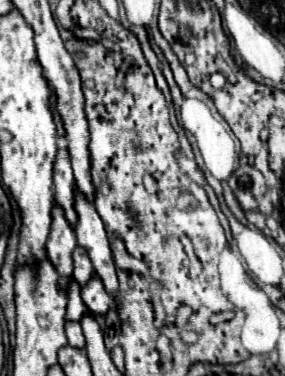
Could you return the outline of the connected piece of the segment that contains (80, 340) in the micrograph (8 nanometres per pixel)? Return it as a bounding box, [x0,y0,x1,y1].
[66,320,84,348]

